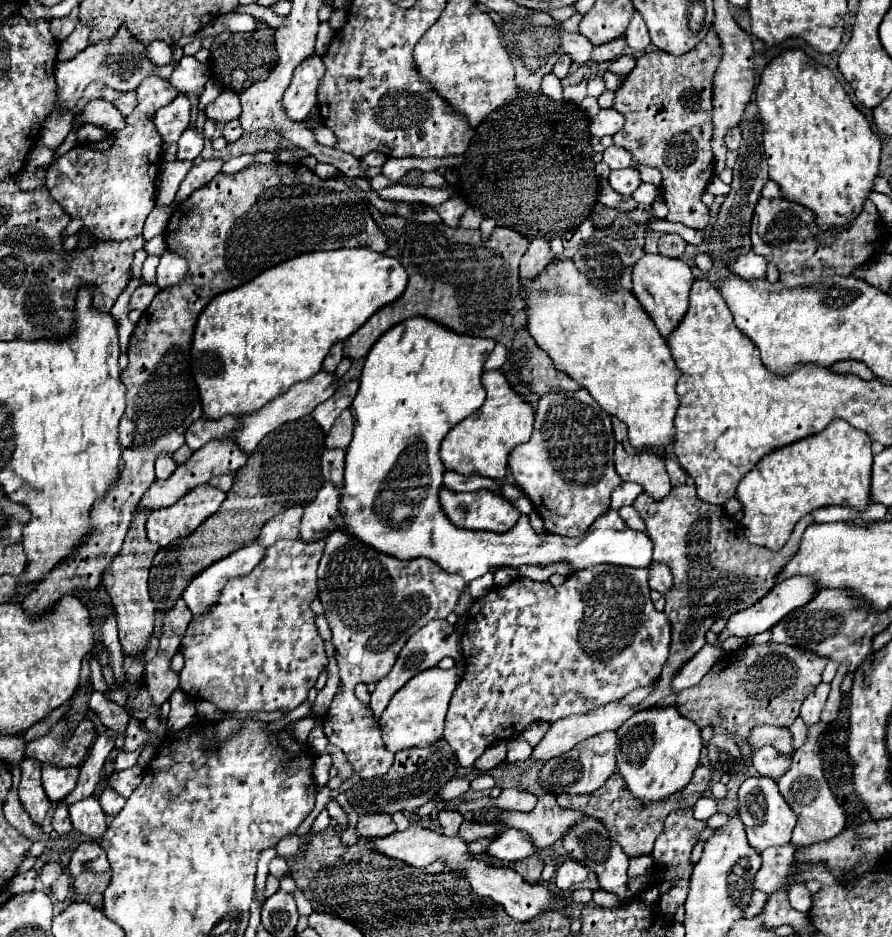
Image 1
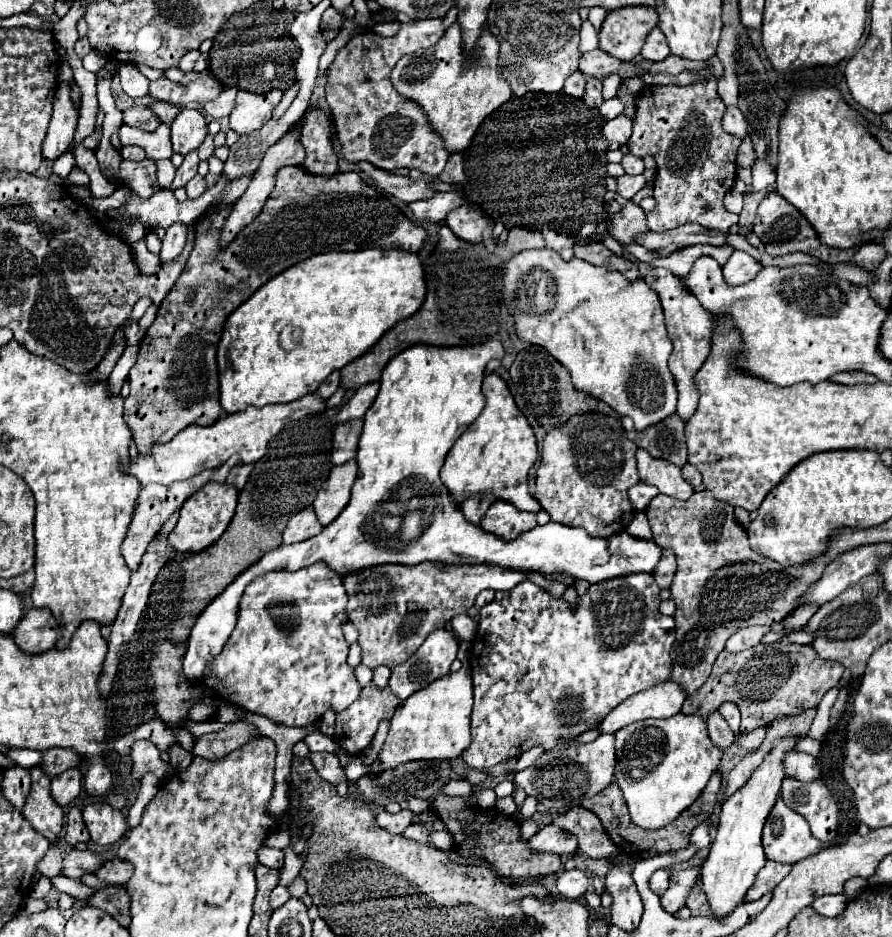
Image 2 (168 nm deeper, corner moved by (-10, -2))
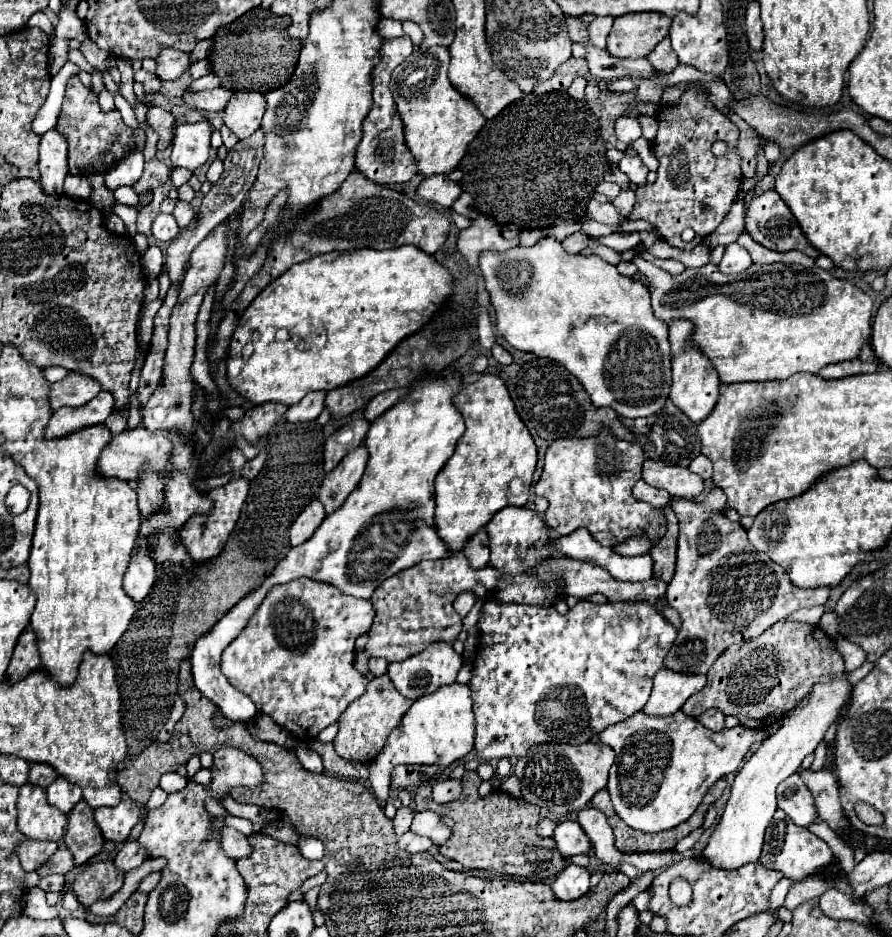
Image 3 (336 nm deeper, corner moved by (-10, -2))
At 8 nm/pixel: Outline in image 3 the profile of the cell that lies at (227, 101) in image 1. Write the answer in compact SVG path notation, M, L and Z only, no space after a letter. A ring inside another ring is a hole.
M216 87L210 91L202 91L202 93L184 93L182 97L184 97L186 105L190 105L194 109L202 109L206 113L218 113L218 111L226 109L226 105L232 97L232 91L226 87Z

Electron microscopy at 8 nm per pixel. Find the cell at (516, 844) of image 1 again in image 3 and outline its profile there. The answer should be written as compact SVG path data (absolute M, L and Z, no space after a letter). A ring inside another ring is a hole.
M560 821L554 829L552 839L556 841L558 851L564 857L572 857L572 855L590 851L590 841L576 821Z

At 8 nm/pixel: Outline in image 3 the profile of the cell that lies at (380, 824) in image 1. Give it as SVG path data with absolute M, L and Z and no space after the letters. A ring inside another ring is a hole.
M400 807L400 809L396 811L394 819L392 819L396 835L402 835L402 833L406 833L406 831L410 829L410 825L412 825L412 819L414 819L414 811L412 811L410 807Z

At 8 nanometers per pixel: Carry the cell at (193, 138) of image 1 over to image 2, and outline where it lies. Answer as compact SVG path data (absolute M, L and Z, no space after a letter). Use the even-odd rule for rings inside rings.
M194 151L194 153L188 153L188 155L184 157L182 167L176 171L170 189L174 191L174 189L178 189L178 187L184 187L184 185L186 185L196 175L199 163L200 159L198 159L198 153L196 153L196 151Z

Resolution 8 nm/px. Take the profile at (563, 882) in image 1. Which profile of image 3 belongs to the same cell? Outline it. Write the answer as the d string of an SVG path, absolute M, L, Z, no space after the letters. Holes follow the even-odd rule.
M568 865L552 885L554 895L562 901L574 901L584 893L588 893L588 889L590 889L590 873L586 867L578 865Z

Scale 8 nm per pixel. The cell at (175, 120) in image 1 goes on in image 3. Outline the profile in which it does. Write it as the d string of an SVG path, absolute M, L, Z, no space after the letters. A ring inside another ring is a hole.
M208 119L178 125L176 137L172 141L172 165L186 167L190 171L204 165L208 161L210 135L212 123Z

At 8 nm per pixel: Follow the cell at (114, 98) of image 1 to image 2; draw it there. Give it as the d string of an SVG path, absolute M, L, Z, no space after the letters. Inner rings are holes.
M156 101L154 105L150 105L150 109L152 109L152 111L160 117L160 121L166 123L166 125L172 125L174 117L180 113L180 107L174 107L174 105L170 105L170 103L160 103L160 101Z

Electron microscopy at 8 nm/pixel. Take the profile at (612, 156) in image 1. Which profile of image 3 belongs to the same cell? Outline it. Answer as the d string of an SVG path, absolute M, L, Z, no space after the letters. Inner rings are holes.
M626 155L620 163L618 163L620 171L628 175L628 179L636 185L646 185L646 175L648 175L648 167L642 163L642 159L638 155L630 157Z

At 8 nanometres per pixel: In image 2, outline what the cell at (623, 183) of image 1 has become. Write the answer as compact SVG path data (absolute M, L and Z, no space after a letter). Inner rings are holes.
M622 175L616 179L618 183L618 195L622 195L624 199L632 199L644 185L646 185L646 179L644 175Z

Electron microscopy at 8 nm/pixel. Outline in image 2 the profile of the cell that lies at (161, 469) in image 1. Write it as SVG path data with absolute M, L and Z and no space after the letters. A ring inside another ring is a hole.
M310 393L302 399L296 399L292 403L284 405L264 405L264 407L248 407L246 411L232 413L224 419L218 419L216 423L202 427L202 425L190 425L190 429L184 429L174 437L174 441L168 441L166 445L158 445L154 453L148 453L146 457L138 455L136 459L130 459L128 465L120 467L124 473L136 477L142 485L148 483L174 483L180 479L190 479L206 469L218 469L222 467L234 453L242 455L242 463L256 463L268 447L268 441L284 427L288 421L298 421L306 415L324 411L324 401L316 397L316 393Z

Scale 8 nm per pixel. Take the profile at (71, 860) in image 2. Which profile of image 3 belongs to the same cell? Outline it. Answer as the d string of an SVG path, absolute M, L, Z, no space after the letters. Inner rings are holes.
M58 849L54 853L54 857L50 857L50 861L46 861L46 865L42 865L42 869L38 869L38 873L50 875L50 873L60 873L60 875L68 875L74 871L74 857L68 849Z

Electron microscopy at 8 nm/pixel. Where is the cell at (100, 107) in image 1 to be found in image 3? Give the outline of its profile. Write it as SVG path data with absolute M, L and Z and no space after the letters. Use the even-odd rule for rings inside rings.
M148 107L146 123L152 127L152 131L158 135L158 149L166 149L172 143L172 127L174 127L174 117L160 109L160 107Z

